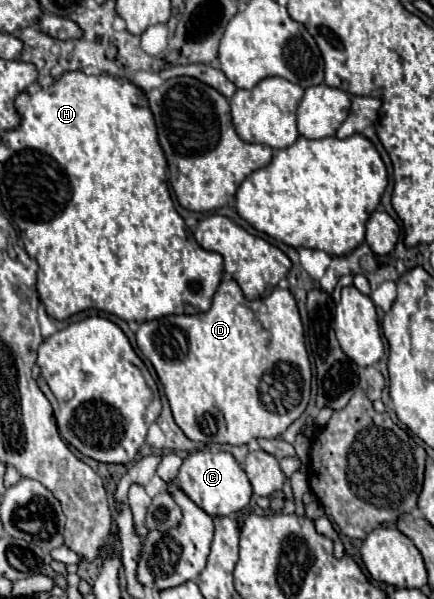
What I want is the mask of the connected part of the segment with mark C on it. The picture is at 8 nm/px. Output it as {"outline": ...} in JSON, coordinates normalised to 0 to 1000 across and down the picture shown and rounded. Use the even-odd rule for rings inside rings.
{"outline":[[[447,753],[438,756],[410,786],[410,793],[387,803],[387,823],[396,816],[419,816],[461,850],[470,850],[484,863],[512,863],[562,850],[581,830],[581,810],[562,790],[562,783],[539,770],[530,756],[502,753]]]}

